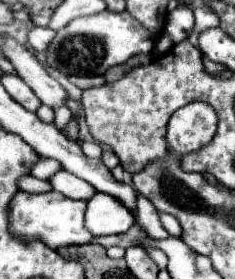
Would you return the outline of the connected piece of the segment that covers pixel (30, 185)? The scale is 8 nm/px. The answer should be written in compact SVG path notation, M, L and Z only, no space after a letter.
M26 175L26 177L20 177L18 189L20 191L26 191L26 193L44 193L44 191L50 191L50 183Z

